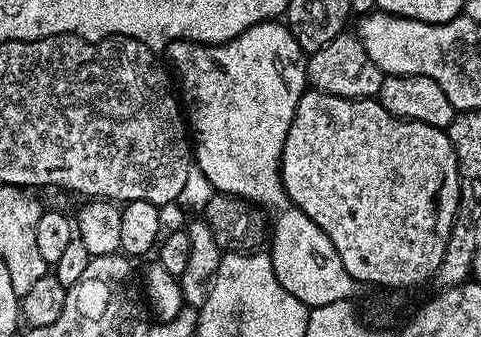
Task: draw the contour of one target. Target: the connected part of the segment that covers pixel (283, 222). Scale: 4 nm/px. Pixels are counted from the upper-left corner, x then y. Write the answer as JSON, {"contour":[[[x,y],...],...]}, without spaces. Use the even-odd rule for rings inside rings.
{"contour":[[[266,20],[223,44],[174,40],[166,45],[164,56],[168,64],[170,59],[169,67],[173,75],[182,76],[180,100],[192,129],[192,156],[196,167],[202,171],[204,178],[208,178],[208,182],[212,182],[215,193],[226,192],[230,196],[239,196],[241,200],[249,200],[251,204],[264,206],[272,217],[272,227],[268,232],[268,255],[280,286],[284,286],[292,298],[300,298],[300,302],[304,302],[309,309],[328,306],[328,302],[350,300],[350,291],[356,288],[356,282],[348,270],[344,270],[344,262],[340,262],[340,254],[336,254],[332,238],[328,238],[328,234],[324,234],[324,230],[320,230],[320,226],[316,226],[316,222],[312,222],[304,210],[291,204],[282,185],[284,138],[288,134],[288,126],[292,126],[302,93],[308,88],[307,57],[296,38],[292,38],[289,28],[278,20]]]}

